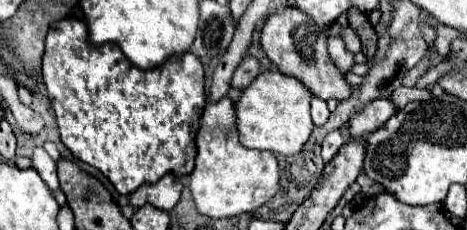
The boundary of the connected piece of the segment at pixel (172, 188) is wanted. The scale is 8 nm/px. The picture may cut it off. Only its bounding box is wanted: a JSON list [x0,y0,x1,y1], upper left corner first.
[129,172,183,210]

